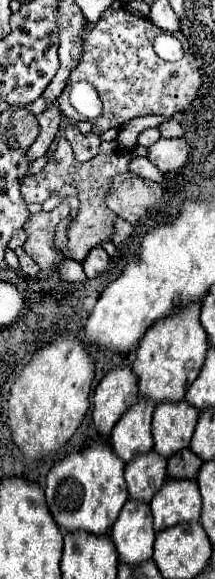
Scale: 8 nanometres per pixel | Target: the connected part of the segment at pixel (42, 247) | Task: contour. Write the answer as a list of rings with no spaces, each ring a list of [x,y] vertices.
[[[64,203],[52,209],[50,213],[40,211],[36,215],[30,215],[28,221],[24,223],[24,231],[28,233],[24,251],[40,265],[42,271],[52,273],[56,265],[62,261],[58,249],[54,247],[54,225],[68,215],[70,215],[70,207]]]

